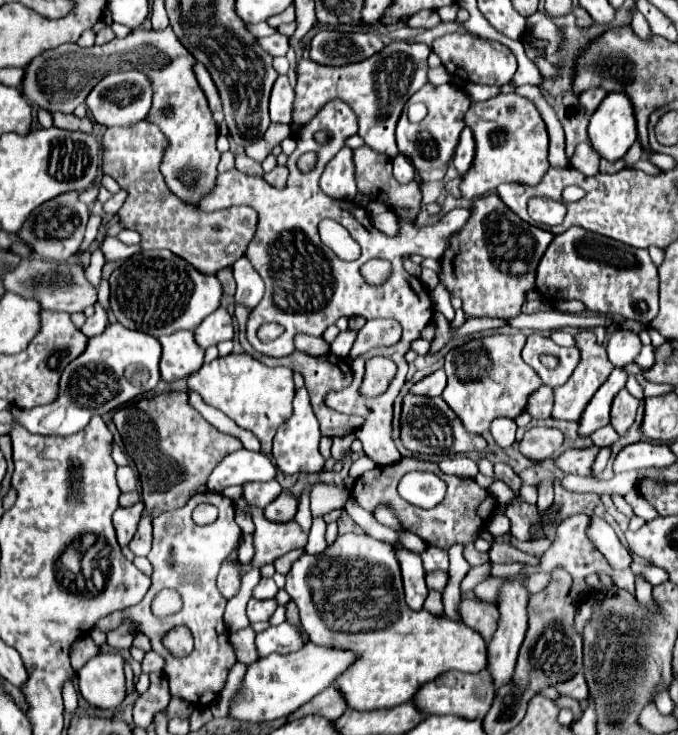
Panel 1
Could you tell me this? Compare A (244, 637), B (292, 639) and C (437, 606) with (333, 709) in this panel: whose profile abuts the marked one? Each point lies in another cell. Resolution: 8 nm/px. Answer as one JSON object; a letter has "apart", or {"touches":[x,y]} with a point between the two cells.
{"A":"apart","B":"apart","C":"apart"}

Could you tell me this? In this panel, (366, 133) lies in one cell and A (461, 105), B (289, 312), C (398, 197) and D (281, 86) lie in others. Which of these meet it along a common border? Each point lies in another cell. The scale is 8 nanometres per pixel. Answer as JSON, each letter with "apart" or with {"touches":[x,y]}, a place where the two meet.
{"A":{"touches":[395,135]},"B":{"touches":[343,102]},"C":{"touches":[377,151]},"D":{"touches":[293,105]}}

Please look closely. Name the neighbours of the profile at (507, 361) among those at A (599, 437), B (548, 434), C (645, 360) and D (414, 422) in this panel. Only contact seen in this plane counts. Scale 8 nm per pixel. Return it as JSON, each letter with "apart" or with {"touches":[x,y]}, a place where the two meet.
{"A":"apart","B":"apart","C":"apart","D":{"touches":[458,417]}}

